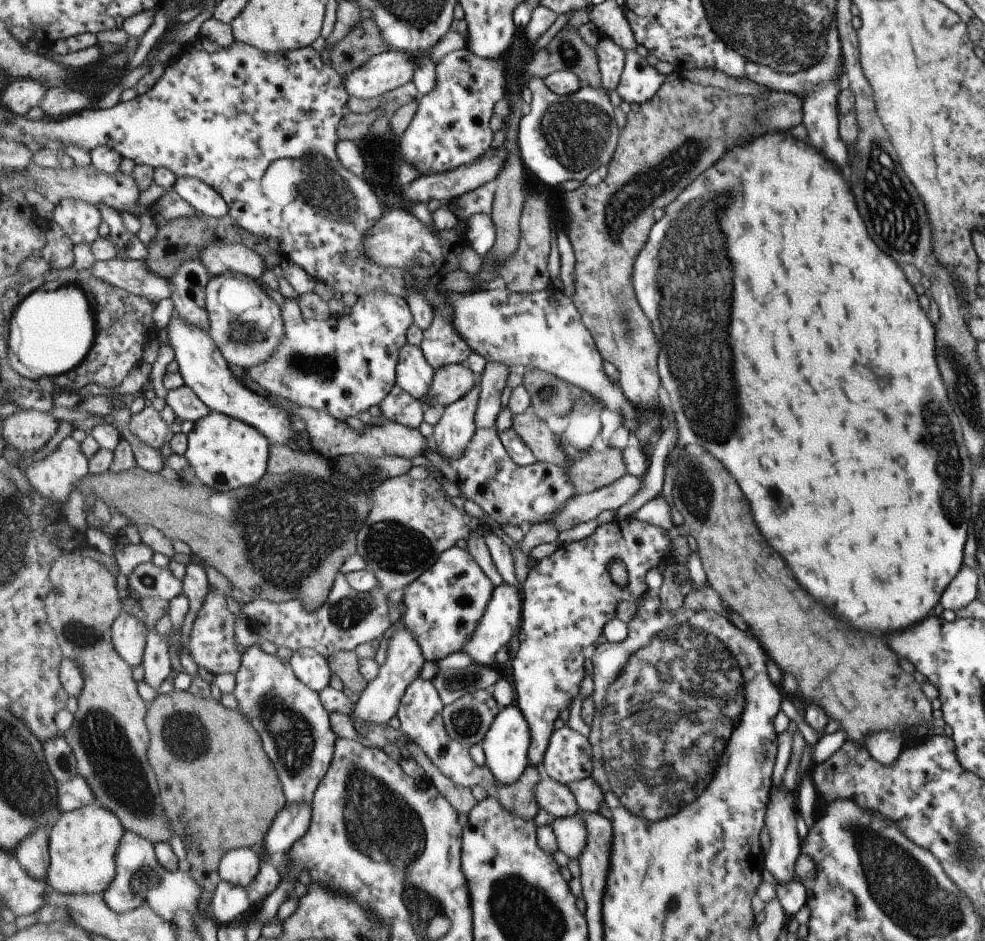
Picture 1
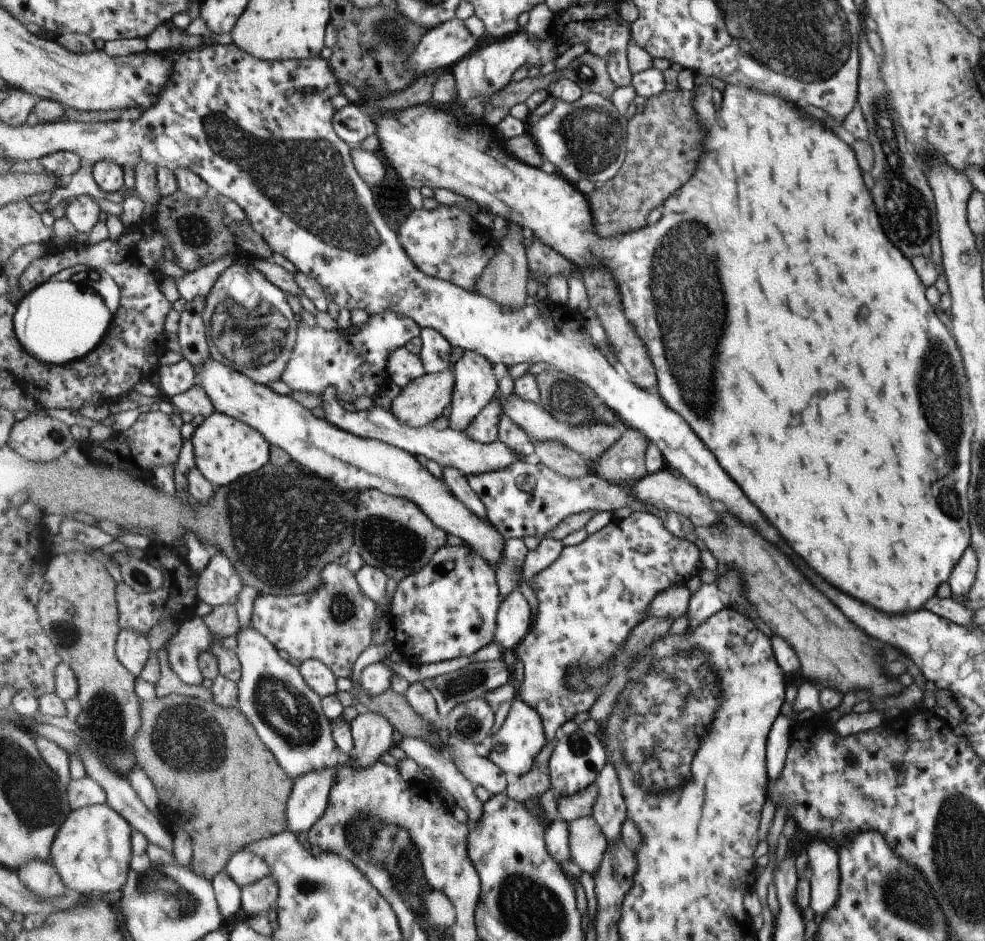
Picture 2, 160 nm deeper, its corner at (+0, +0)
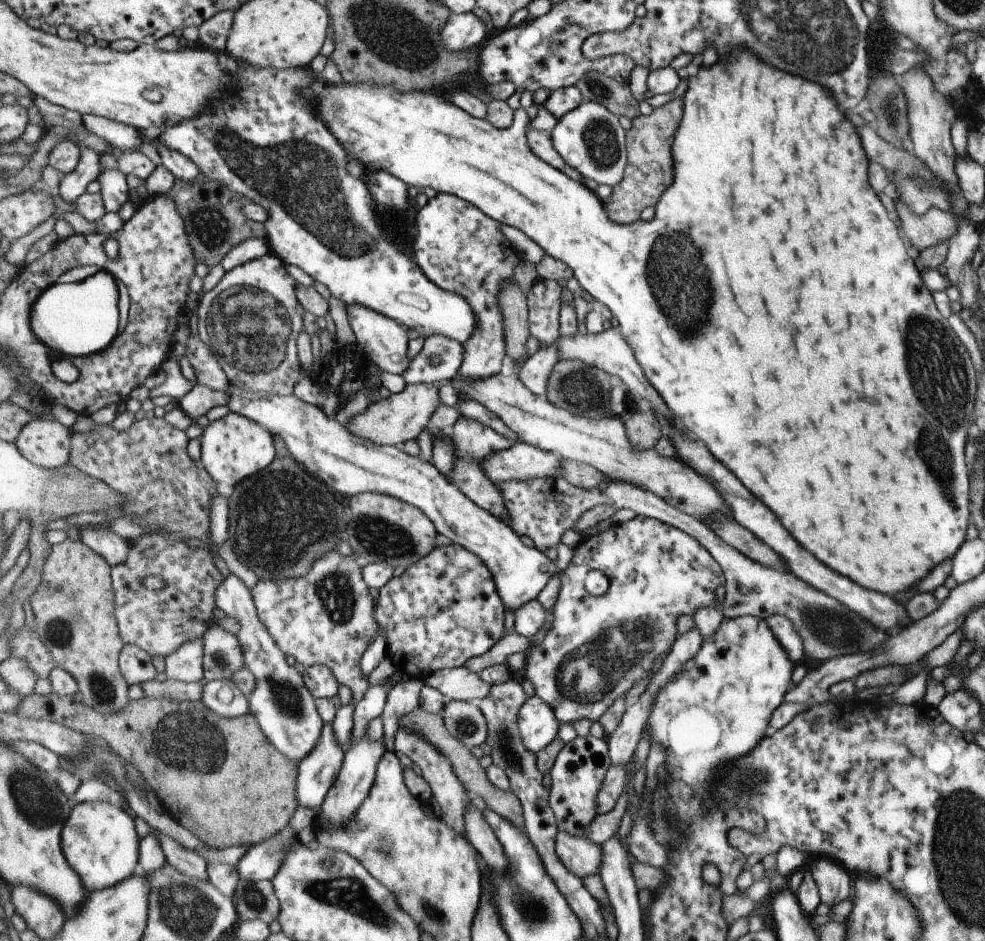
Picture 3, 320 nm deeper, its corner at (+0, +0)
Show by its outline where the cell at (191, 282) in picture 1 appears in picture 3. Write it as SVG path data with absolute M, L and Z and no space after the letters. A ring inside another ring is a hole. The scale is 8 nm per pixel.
M189 336L187 352L191 364L196 370L196 380L201 385L207 385L216 391L227 391L230 388L230 380L224 368L221 366L217 355L198 337Z

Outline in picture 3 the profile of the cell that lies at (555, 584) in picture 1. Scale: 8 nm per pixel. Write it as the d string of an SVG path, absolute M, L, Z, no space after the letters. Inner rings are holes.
M639 515L637 518L623 524L612 524L609 529L602 533L583 538L574 551L573 562L560 575L561 590L551 612L553 614L551 630L547 632L540 644L531 647L531 650L526 654L527 663L525 666L526 677L534 685L535 694L543 697L543 700L546 700L555 709L561 724L567 720L591 719L592 721L598 721L607 712L607 708L611 708L615 704L617 698L625 696L637 682L641 682L647 674L653 672L655 662L663 654L669 654L667 652L670 652L674 642L678 639L677 622L679 622L679 618L685 616L685 614L692 616L701 608L714 607L717 604L717 598L715 597L717 596L717 588L725 588L726 586L726 574L723 567L718 560L715 560L712 552L705 545L701 544L694 536L683 532L680 528L643 515ZM591 570L599 570L608 578L609 589L604 595L593 596L593 594L589 594L589 590L585 586L585 580L587 580L587 574Z

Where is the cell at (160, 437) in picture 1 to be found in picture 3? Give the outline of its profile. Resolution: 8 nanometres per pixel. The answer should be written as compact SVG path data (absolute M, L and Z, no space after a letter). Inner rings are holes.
M152 417L135 421L133 426L129 430L118 431L112 422L107 425L97 425L91 430L74 433L72 440L72 451L69 464L76 466L80 471L86 472L93 478L105 481L112 489L117 491L126 499L126 504L123 505L116 513L124 518L132 520L141 526L157 526L160 529L157 532L147 532L137 537L134 541L129 541L130 549L128 552L127 560L124 563L112 566L112 580L114 584L114 591L116 596L116 616L118 618L119 628L122 630L122 637L127 645L137 645L146 650L151 656L169 656L176 650L179 650L186 642L197 640L206 634L206 630L213 624L213 616L215 616L215 606L218 607L216 602L216 593L218 588L224 583L224 578L221 576L221 572L217 570L217 564L215 564L215 554L217 549L211 545L210 537L212 536L212 507L214 506L214 498L219 492L223 492L223 496L227 496L229 500L229 491L224 489L220 484L210 475L210 472L206 469L206 464L202 460L195 460L191 458L188 453L189 436L187 432L180 428L175 428L172 424L169 424L163 417ZM185 538L197 538L207 542L210 545L210 549L205 548L191 548L187 546ZM150 576L163 577L167 581L167 586L162 591L156 591L150 589L147 585L144 585L145 579Z

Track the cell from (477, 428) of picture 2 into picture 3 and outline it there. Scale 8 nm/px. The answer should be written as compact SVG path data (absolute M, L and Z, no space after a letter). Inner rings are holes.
M461 415L453 426L450 436L454 446L456 461L450 475L446 477L455 485L465 496L470 497L475 504L488 510L503 522L510 522L510 512L506 505L504 492L496 485L496 482L488 477L484 469L484 463L494 453L509 450L514 447L515 441L509 437L499 434L494 428L485 426L482 422L475 419L468 419Z

